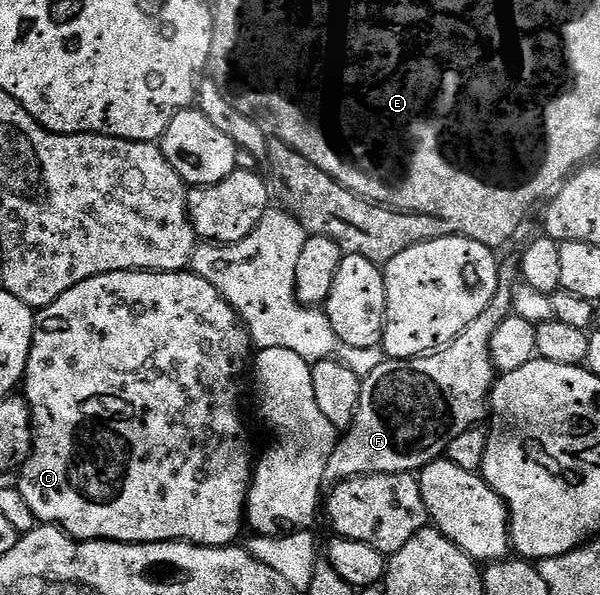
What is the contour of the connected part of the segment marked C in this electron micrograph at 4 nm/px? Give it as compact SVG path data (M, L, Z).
M191 270L183 272L111 272L110 274L98 274L94 278L86 278L86 282L78 282L62 298L58 298L50 306L39 309L36 316L36 332L32 335L32 345L30 354L26 362L26 370L22 381L22 392L26 397L32 410L32 453L28 461L18 473L18 487L22 498L26 498L26 503L30 505L30 510L34 510L37 521L41 525L55 524L57 528L64 529L74 540L116 540L120 544L166 544L169 542L183 542L185 544L198 544L201 548L226 548L237 543L240 531L246 528L246 513L248 511L248 489L252 487L252 474L254 471L254 456L252 460L252 444L248 441L248 432L244 429L244 424L240 421L240 383L244 380L244 371L249 371L250 361L254 356L254 345L252 335L244 327L244 322L240 315L231 308L206 282L206 278L196 275Z

